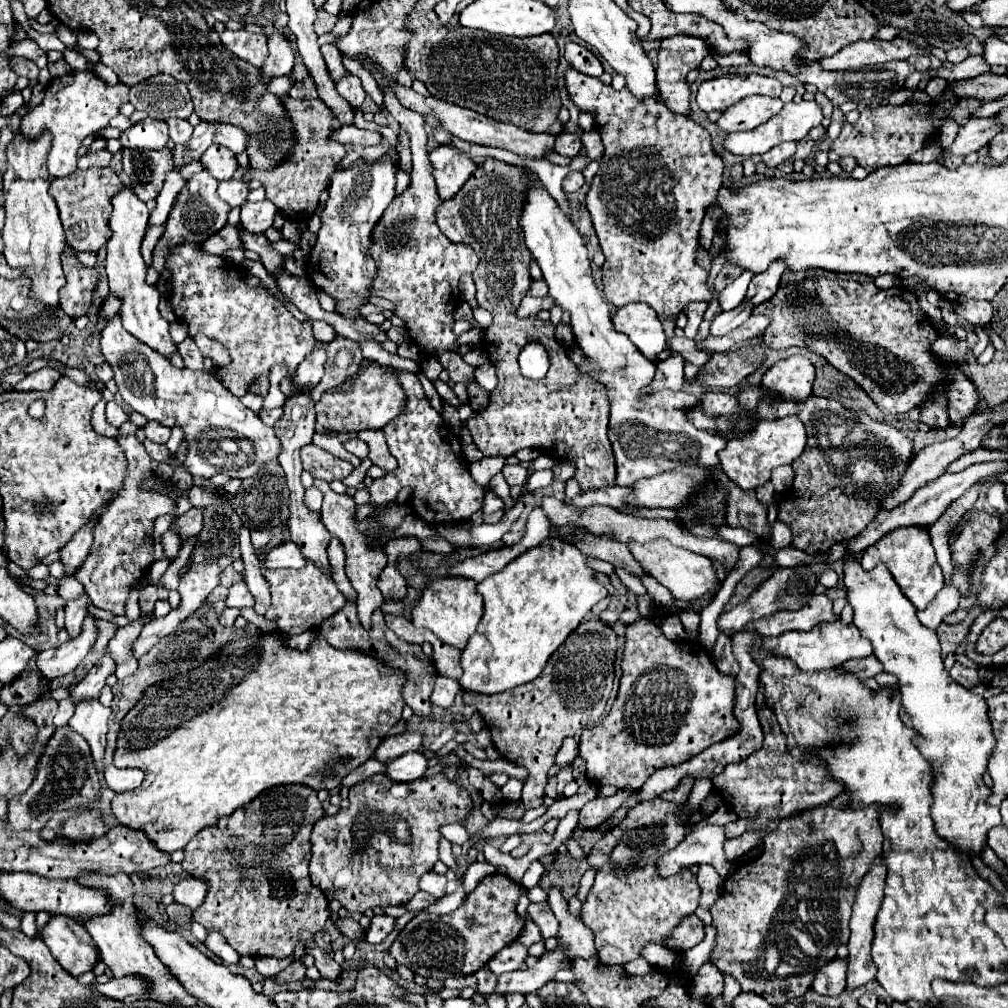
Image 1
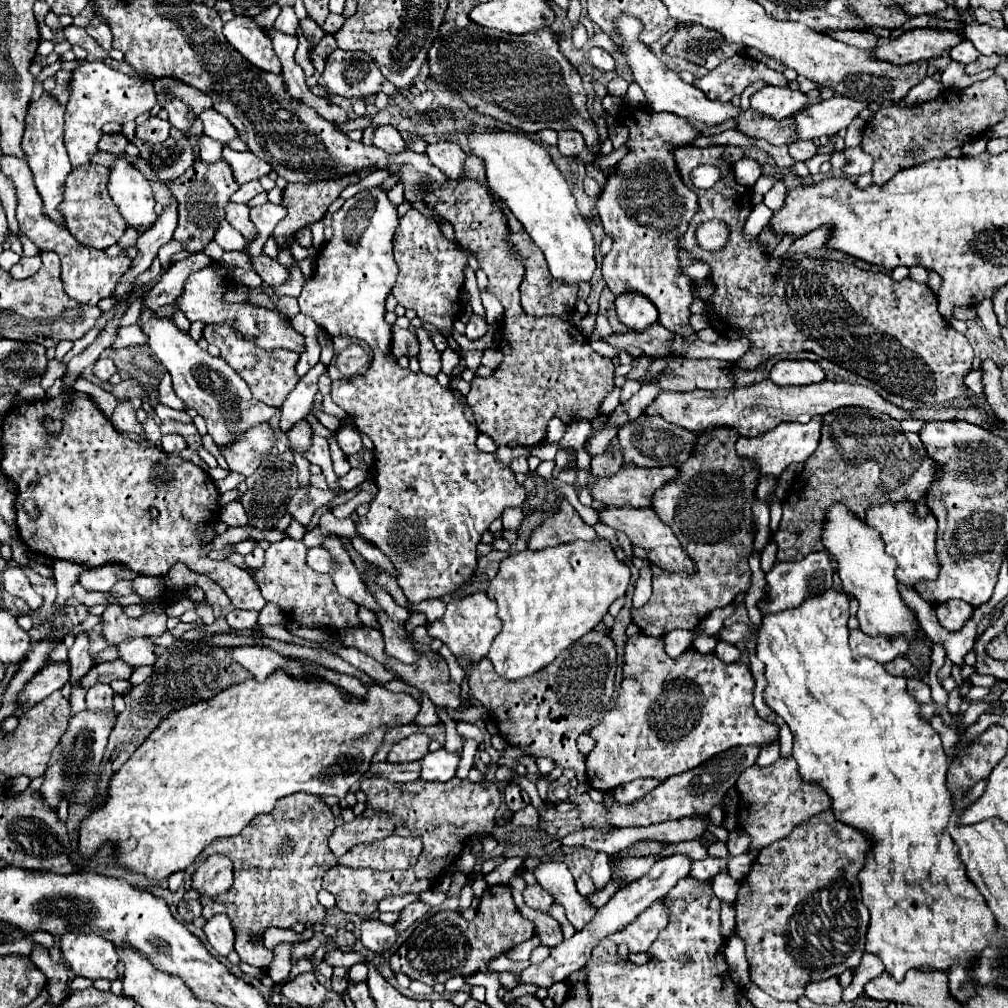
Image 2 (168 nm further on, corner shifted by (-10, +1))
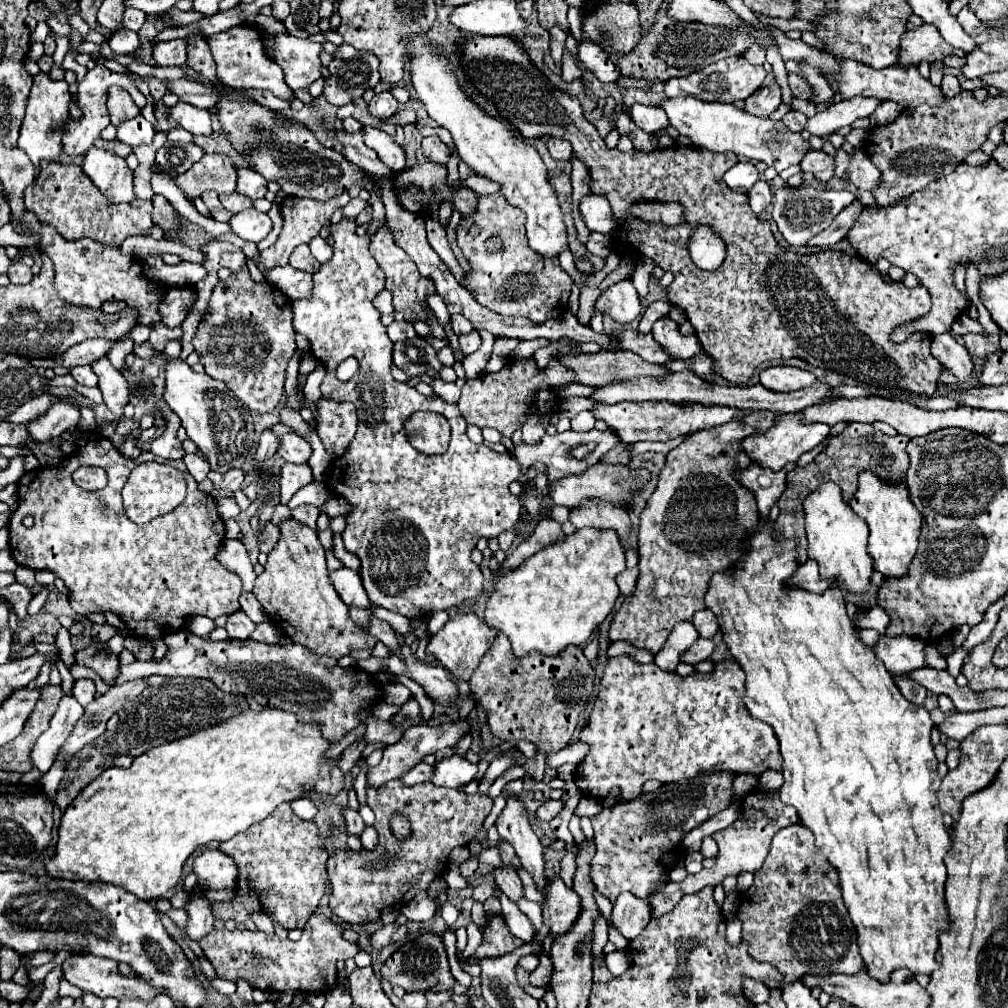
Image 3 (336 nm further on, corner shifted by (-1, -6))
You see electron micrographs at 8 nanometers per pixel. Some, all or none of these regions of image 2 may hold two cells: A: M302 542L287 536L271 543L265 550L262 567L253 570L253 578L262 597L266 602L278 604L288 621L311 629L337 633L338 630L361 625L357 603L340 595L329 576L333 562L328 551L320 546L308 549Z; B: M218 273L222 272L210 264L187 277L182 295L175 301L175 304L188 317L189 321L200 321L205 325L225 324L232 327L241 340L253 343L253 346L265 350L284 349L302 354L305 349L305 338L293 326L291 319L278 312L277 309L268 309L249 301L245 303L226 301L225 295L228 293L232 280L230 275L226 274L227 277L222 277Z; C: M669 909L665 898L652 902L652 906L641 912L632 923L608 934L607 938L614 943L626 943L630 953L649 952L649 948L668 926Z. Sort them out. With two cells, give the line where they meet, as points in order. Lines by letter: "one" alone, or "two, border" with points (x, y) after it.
A: two, border (308, 549), (304, 556), (304, 561), (317, 572), (328, 574)
B: one
C: one

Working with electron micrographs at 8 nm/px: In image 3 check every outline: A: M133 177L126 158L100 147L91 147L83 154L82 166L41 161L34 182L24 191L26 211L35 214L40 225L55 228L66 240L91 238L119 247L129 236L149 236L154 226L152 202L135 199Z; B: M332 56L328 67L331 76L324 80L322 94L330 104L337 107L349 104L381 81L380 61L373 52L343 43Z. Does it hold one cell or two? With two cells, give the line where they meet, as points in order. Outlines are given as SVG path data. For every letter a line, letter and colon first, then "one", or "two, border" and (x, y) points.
A: two, border (82, 166), (82, 171), (112, 202), (127, 202), (134, 199)
B: one

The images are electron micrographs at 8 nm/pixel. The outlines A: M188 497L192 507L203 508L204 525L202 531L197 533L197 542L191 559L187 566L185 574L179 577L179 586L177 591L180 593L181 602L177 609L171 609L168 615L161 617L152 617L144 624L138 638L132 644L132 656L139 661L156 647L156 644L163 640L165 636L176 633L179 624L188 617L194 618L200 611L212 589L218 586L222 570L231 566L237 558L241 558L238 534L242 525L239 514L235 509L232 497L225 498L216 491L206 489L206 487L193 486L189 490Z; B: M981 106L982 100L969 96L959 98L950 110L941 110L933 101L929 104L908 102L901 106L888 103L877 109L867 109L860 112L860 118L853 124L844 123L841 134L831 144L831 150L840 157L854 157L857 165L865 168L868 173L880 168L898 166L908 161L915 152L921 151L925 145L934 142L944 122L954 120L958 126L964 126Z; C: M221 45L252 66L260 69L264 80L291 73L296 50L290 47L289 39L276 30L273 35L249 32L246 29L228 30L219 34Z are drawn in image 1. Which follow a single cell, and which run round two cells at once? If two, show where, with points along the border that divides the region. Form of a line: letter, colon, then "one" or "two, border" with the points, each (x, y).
A: one
B: one
C: two, border (267, 36), (268, 55), (261, 69)

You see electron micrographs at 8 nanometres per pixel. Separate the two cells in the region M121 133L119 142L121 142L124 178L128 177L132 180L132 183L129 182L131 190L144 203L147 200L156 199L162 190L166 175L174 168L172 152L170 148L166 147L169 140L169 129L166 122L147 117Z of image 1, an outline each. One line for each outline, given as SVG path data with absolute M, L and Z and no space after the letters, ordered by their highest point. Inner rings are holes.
M150 117L131 125L121 133L119 142L121 142L121 147L127 149L158 150L165 148L169 140L169 129L166 122L152 120Z
M121 147L123 158L124 178L130 178L129 182L131 190L140 198L140 200L147 202L147 200L156 199L156 196L162 190L166 175L171 173L174 168L173 156L170 148L159 148L158 150L140 150Z

